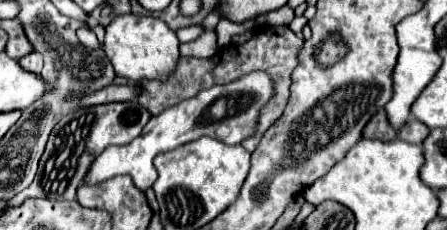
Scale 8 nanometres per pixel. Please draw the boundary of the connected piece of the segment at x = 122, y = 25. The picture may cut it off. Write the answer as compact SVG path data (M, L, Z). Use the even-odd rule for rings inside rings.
M116 16L106 26L106 38L102 44L102 50L106 52L108 60L114 66L116 76L126 78L130 82L142 82L142 80L166 80L174 74L178 60L180 60L180 42L176 38L176 32L170 30L162 20L152 16Z

